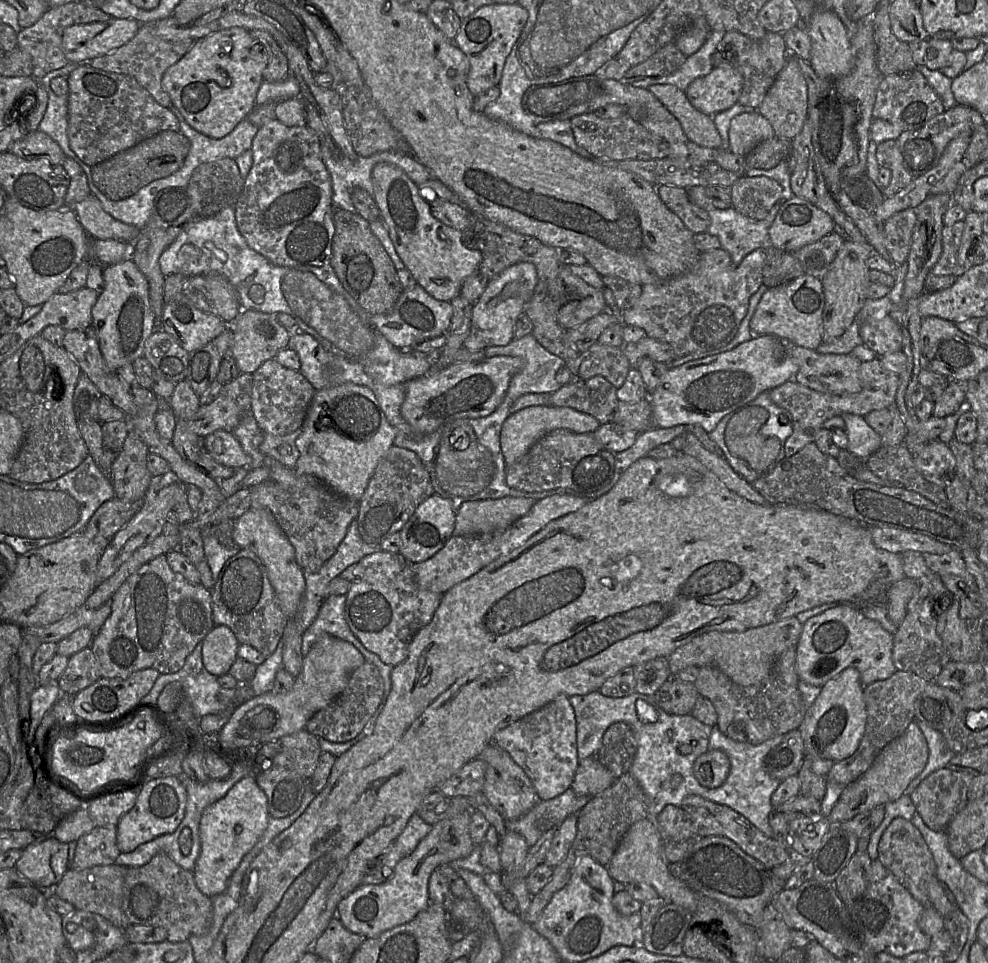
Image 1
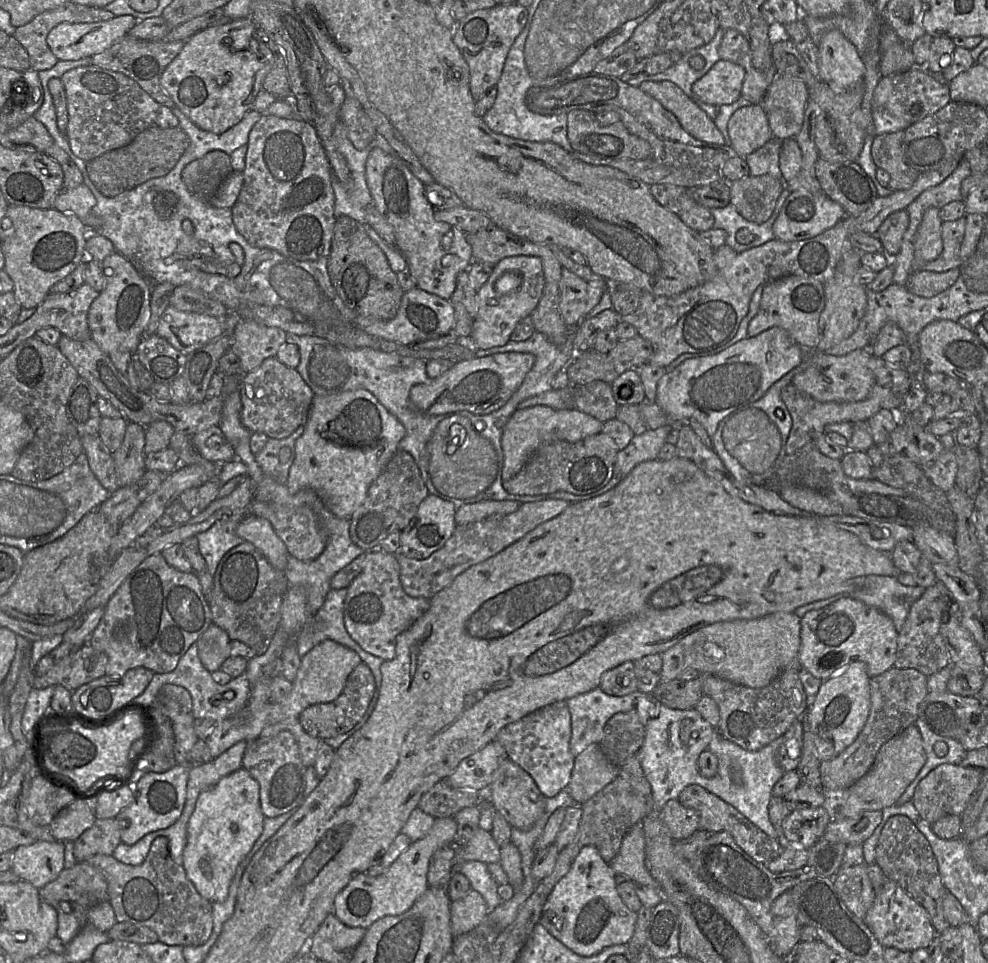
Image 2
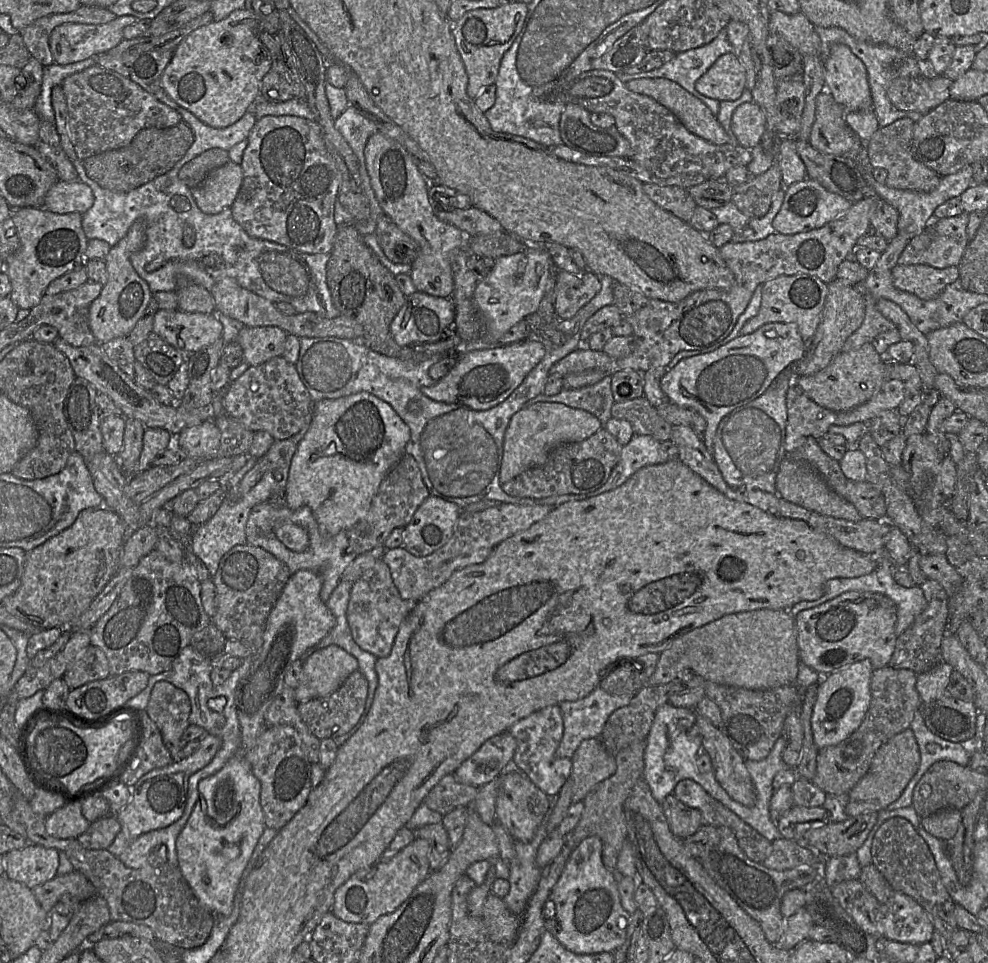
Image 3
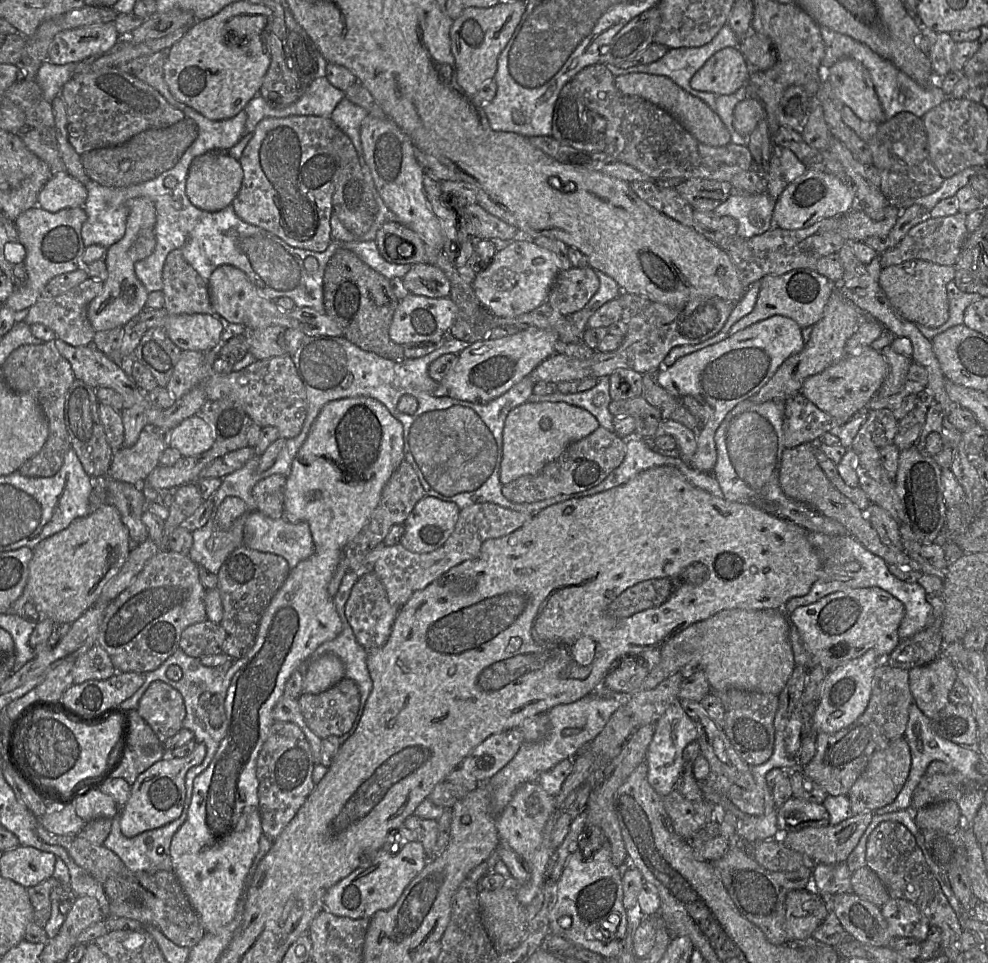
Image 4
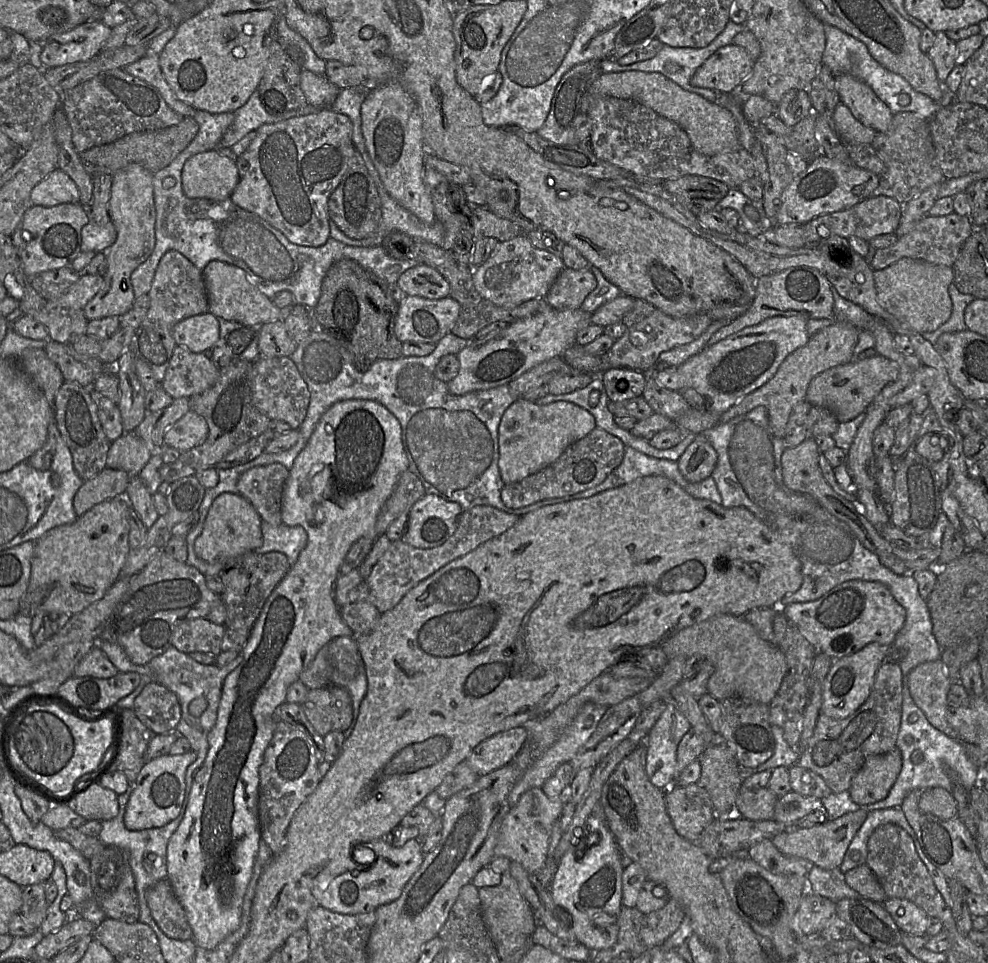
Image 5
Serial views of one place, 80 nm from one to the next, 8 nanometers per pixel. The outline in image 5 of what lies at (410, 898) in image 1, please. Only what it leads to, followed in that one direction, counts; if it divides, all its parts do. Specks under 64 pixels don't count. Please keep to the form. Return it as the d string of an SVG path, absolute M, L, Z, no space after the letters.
M384 838L359 845L366 846L368 849L374 851L374 861L373 856L369 854L372 861L370 864L364 865L355 862L352 869L339 875L320 873L314 879L314 884L312 887L312 893L318 905L333 912L349 915L375 911L378 907L389 904L400 897L405 885L422 864L425 855L422 850L421 841L418 838L410 839L400 847L390 845Z

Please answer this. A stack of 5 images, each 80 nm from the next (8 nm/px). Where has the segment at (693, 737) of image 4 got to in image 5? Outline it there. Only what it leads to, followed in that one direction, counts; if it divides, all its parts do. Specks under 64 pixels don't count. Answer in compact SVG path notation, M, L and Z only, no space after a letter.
M665 703L665 710L644 741L646 774L654 786L667 790L675 784L678 746L691 729L692 726L686 716L673 704Z

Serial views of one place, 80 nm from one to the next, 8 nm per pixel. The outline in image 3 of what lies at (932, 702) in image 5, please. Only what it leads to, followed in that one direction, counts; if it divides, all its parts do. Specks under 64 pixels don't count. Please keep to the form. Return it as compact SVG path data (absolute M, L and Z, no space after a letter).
M943 661L931 670L917 674L916 688L922 703L945 696L953 672L954 668Z

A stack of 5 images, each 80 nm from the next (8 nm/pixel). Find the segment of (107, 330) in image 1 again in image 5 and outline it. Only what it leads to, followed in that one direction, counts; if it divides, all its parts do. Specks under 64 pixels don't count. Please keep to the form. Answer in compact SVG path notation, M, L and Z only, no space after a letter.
M131 163L112 176L108 214L116 228L117 238L105 252L107 270L103 276L103 286L85 306L85 316L89 321L109 316L120 317L133 308L136 297L130 276L149 258L156 242L153 174L138 163Z

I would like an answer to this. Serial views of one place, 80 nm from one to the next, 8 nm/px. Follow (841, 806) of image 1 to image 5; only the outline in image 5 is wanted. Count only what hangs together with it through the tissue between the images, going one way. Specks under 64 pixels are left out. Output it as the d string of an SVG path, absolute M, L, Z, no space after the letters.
M899 748L870 756L851 782L849 792L859 806L885 799L896 782L903 765Z

